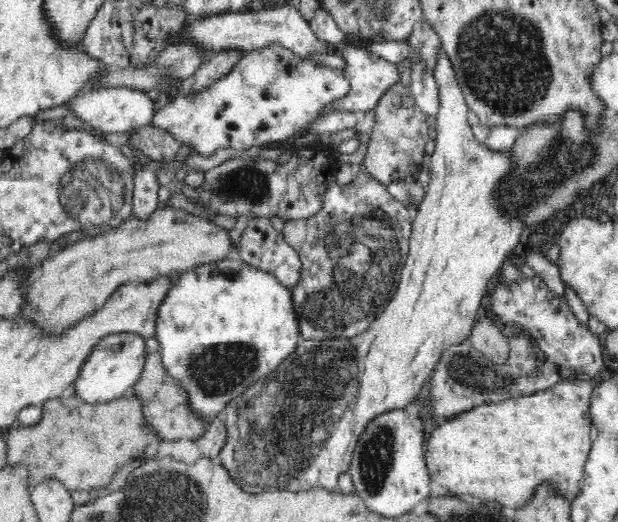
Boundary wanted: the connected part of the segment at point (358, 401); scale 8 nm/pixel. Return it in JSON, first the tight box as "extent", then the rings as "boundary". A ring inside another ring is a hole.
{"extent":[218,50,526,493],"boundary":[[[442,50],[439,52],[439,62],[437,62],[437,68],[435,68],[433,76],[438,84],[441,107],[437,114],[435,124],[436,147],[433,154],[431,154],[431,165],[429,166],[431,180],[429,180],[430,183],[427,186],[425,198],[418,205],[418,214],[413,218],[414,222],[412,223],[413,230],[410,238],[409,254],[401,269],[397,290],[391,297],[389,304],[386,304],[382,314],[375,318],[366,331],[359,333],[349,340],[345,340],[344,338],[322,341],[300,340],[297,345],[297,350],[293,354],[290,354],[290,357],[273,372],[267,375],[267,382],[263,382],[263,386],[259,386],[259,381],[257,381],[257,384],[250,386],[245,392],[242,392],[226,404],[222,416],[227,427],[227,442],[225,442],[225,446],[223,446],[223,450],[221,450],[218,459],[230,470],[231,476],[237,480],[237,484],[243,486],[245,490],[249,490],[251,493],[285,490],[285,488],[291,489],[292,491],[309,490],[313,487],[323,487],[327,490],[338,489],[339,475],[349,470],[354,448],[365,425],[382,412],[409,408],[409,404],[418,395],[425,380],[430,378],[432,372],[440,362],[444,350],[467,341],[477,320],[477,309],[480,306],[481,299],[486,294],[488,286],[495,279],[497,272],[500,270],[503,262],[505,262],[507,255],[510,254],[510,251],[518,250],[523,244],[526,234],[525,218],[521,214],[512,214],[505,207],[503,196],[501,191],[499,191],[502,188],[503,182],[506,182],[507,178],[511,178],[511,174],[514,174],[515,170],[517,170],[517,163],[514,162],[514,150],[492,150],[491,146],[487,145],[487,142],[479,142],[479,138],[475,138],[473,128],[468,120],[470,109],[466,104],[466,99],[462,94],[460,84],[457,81],[450,60],[442,53]]]}

